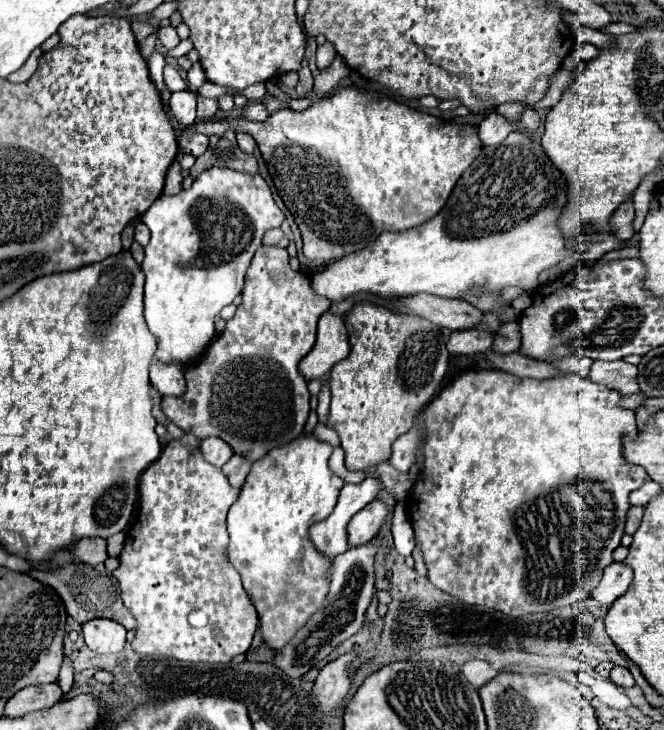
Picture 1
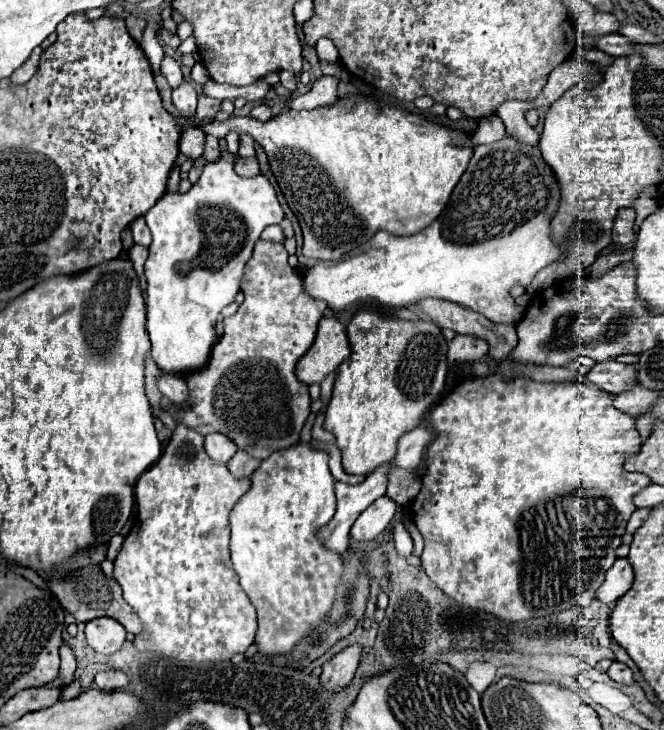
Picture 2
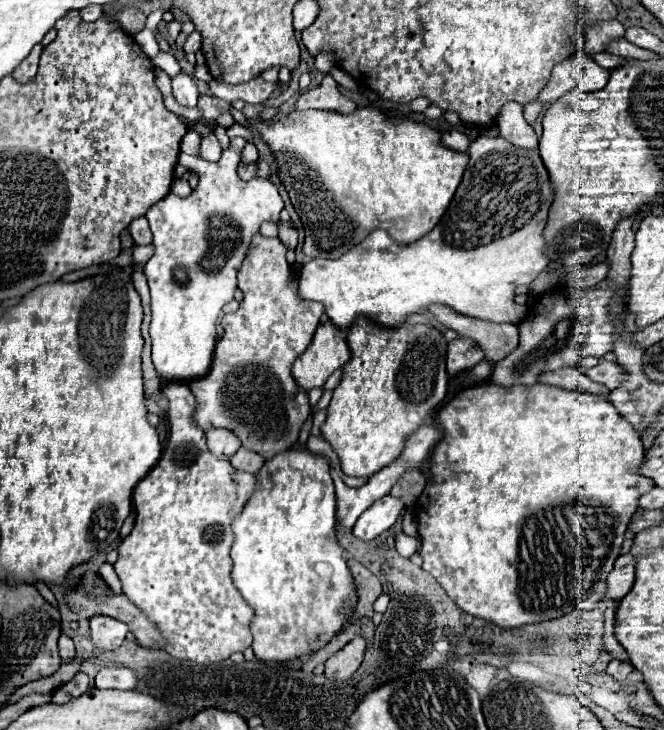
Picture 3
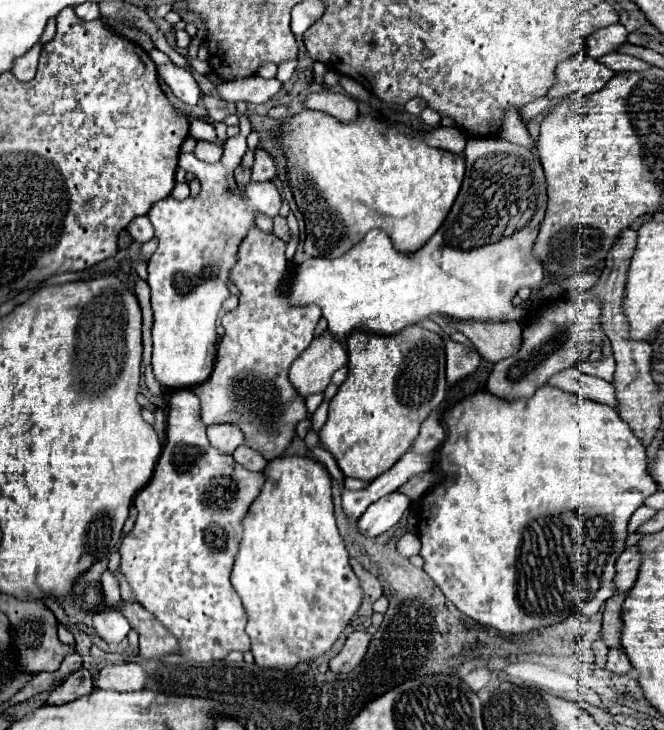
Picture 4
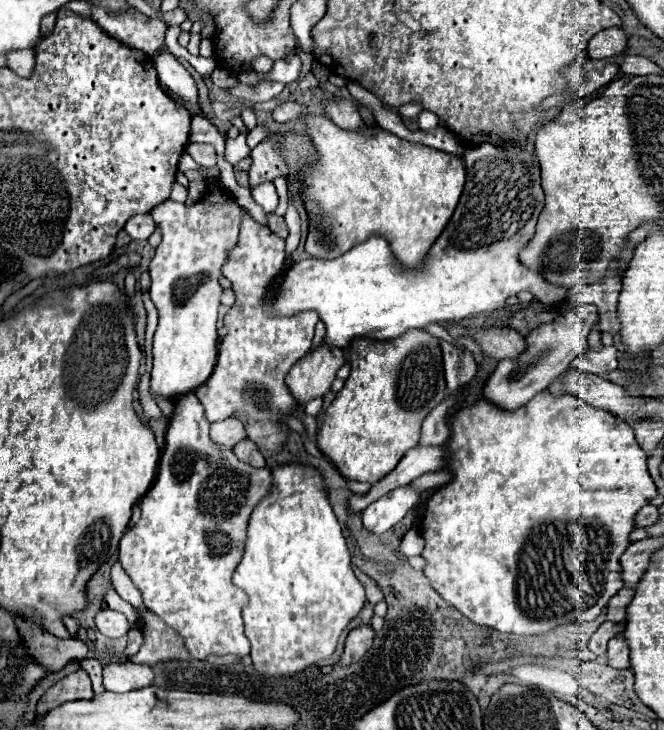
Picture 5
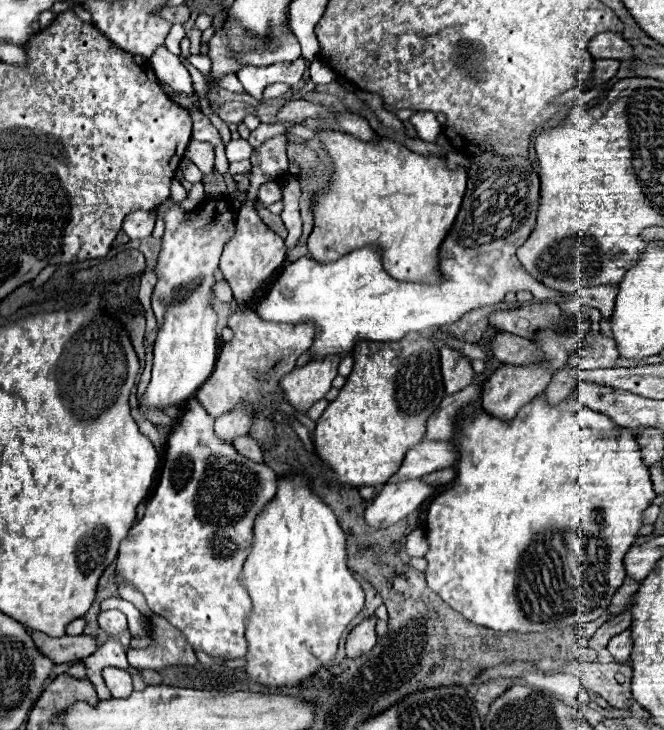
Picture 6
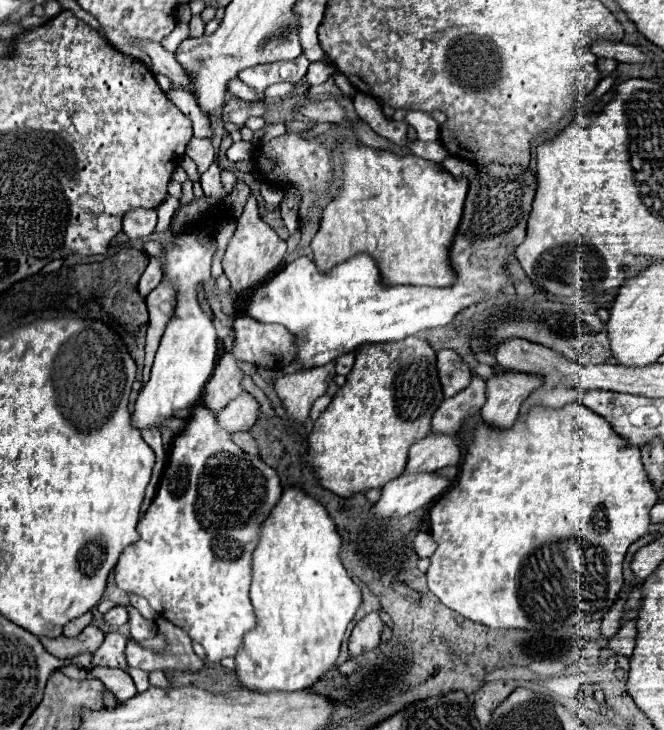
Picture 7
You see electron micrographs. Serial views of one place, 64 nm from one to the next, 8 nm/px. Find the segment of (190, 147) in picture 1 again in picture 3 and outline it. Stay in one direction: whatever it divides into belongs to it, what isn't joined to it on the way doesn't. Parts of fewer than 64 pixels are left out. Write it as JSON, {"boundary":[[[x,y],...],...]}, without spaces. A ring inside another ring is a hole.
{"boundary":[[[188,130],[188,132],[186,132],[186,136],[182,138],[180,150],[182,150],[184,154],[196,154],[196,156],[198,156],[200,140],[202,140],[202,136],[200,136],[200,134],[196,134],[194,130]]]}

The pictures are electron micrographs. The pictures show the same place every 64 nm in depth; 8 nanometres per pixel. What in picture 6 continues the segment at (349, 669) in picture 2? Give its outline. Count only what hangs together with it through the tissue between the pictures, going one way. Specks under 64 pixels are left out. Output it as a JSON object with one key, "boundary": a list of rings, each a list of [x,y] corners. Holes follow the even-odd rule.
{"boundary":[[[376,616],[366,618],[350,632],[350,636],[346,640],[348,658],[358,658],[376,646],[376,620],[378,620]]]}

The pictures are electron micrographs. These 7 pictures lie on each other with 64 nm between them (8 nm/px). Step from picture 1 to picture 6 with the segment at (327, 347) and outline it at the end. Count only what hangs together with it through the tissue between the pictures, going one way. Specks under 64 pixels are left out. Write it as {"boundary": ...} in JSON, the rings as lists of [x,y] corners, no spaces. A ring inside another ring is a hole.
{"boundary":[[[328,356],[320,362],[308,362],[280,380],[282,394],[296,412],[306,414],[316,400],[326,396],[336,378],[340,358],[342,356]]]}

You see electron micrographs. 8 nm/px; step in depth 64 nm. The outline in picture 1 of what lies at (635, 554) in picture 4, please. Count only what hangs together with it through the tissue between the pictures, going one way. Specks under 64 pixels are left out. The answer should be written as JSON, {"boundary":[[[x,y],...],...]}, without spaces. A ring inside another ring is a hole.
{"boundary":[[[614,562],[604,570],[602,582],[598,584],[598,588],[592,590],[590,598],[610,606],[630,588],[630,584],[632,584],[632,568],[628,568],[624,562]]]}

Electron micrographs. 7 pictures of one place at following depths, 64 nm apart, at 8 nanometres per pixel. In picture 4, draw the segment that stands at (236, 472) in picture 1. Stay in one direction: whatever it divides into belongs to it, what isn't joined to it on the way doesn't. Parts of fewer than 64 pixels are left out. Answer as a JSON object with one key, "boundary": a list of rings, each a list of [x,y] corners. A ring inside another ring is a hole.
{"boundary":[[[242,444],[240,448],[236,448],[236,452],[234,452],[232,456],[234,456],[234,460],[236,460],[238,464],[242,464],[244,468],[248,468],[248,470],[252,470],[252,472],[260,472],[260,470],[264,470],[264,466],[268,464],[254,448],[248,448],[246,444]]]}

